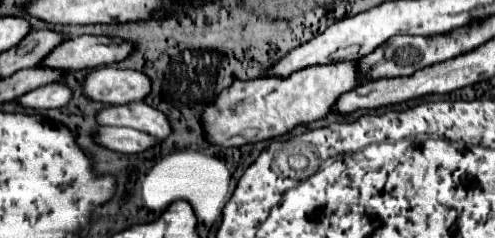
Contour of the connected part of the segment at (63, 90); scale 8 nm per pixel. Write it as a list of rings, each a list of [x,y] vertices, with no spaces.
[[[65,82],[43,86],[37,90],[31,90],[19,98],[19,104],[25,108],[35,108],[35,110],[49,110],[49,108],[63,108],[71,102],[71,88]]]

